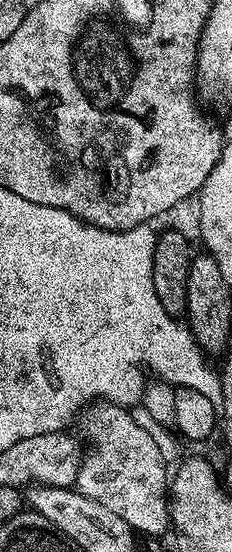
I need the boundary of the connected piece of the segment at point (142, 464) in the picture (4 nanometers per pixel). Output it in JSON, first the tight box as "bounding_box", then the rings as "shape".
{"bounding_box":[74,402,171,535],"shape":[[[96,402],[82,412],[82,438],[86,451],[79,463],[74,486],[85,497],[101,501],[133,528],[136,533],[147,535],[168,534],[171,522],[169,510],[169,465],[161,457],[149,433],[133,421],[131,411],[116,403]]]}

